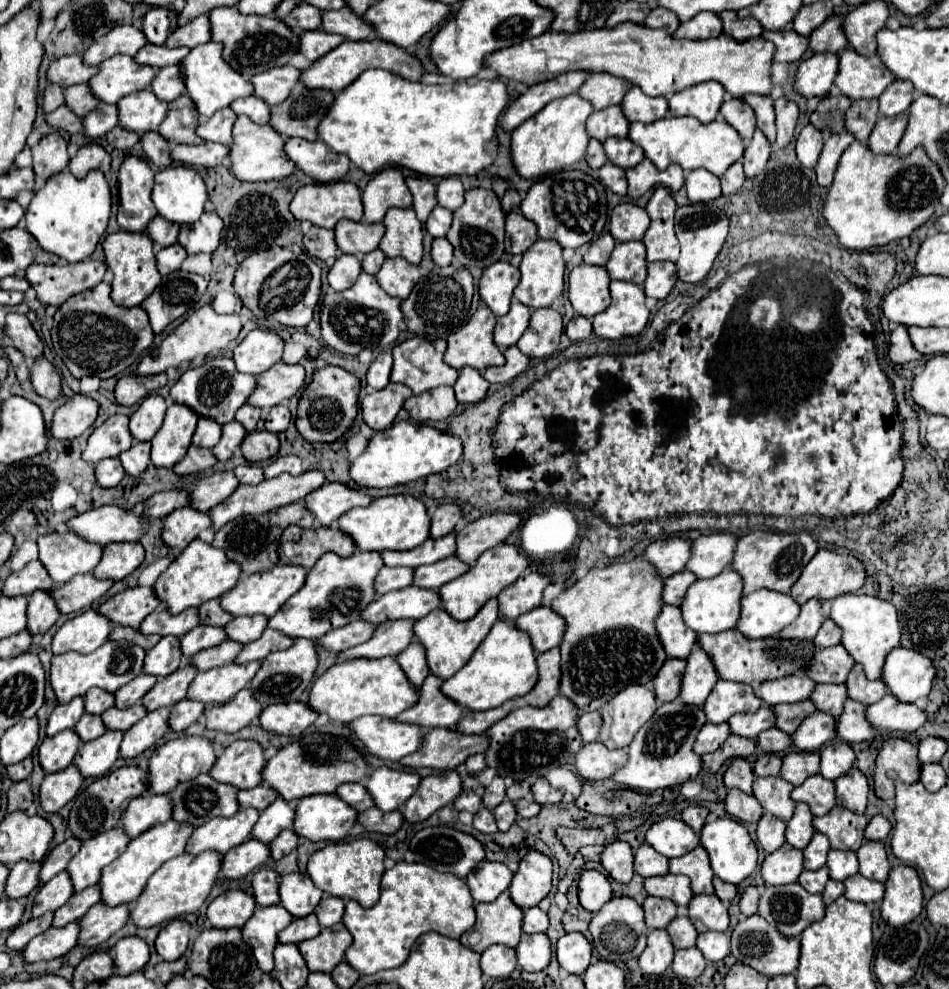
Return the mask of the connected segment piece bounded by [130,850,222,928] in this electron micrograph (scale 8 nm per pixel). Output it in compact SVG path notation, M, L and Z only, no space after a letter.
M206 850L198 856L182 854L182 856L172 858L172 862L168 862L160 870L156 870L156 874L150 878L148 886L144 888L144 894L140 894L140 898L136 900L136 906L130 906L130 912L134 910L130 914L130 920L134 920L136 926L140 926L140 928L152 928L152 926L160 926L172 918L196 912L208 898L208 894L218 878L220 866L222 866L222 856L216 854L214 850Z

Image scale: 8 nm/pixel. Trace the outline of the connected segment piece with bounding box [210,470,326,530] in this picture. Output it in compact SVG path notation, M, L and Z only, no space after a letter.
M308 470L300 476L292 476L292 474L280 474L276 478L270 478L270 480L264 480L256 486L248 486L248 484L240 484L236 488L236 492L226 498L220 506L212 508L210 516L212 516L212 526L218 530L222 528L224 524L228 524L230 520L238 518L238 516L244 516L244 514L264 514L268 510L274 510L274 508L280 508L280 506L286 506L286 504L292 504L296 500L304 500L312 490L320 488L322 484L326 482L326 476L322 470Z

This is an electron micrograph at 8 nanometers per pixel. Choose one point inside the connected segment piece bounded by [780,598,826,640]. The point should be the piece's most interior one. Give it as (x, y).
(811, 617)

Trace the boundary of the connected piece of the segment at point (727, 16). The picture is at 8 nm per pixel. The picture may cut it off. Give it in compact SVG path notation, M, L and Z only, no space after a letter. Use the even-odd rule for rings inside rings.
M724 12L720 18L724 22L724 34L730 34L734 40L748 40L762 34L762 26L754 18L740 20L736 12Z

